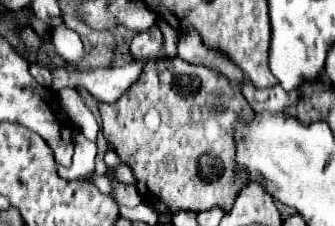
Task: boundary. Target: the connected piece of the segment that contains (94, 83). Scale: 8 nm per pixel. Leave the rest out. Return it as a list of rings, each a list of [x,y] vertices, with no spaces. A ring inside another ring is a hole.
[[[129,62],[125,66],[111,66],[111,68],[95,68],[95,70],[75,70],[59,66],[53,70],[53,88],[59,90],[63,86],[83,86],[87,88],[97,100],[101,102],[115,102],[141,74],[145,62]]]

